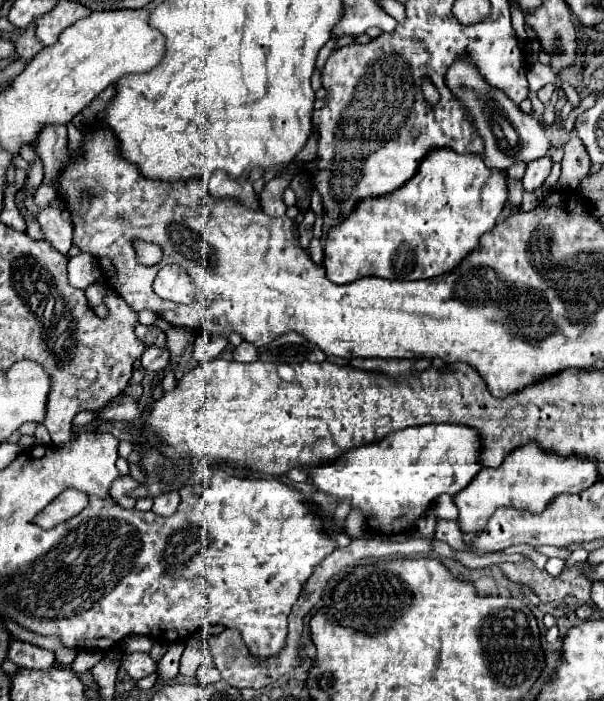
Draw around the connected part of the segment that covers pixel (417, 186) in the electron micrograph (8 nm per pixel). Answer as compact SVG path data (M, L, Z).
M451 149L431 151L421 163L417 175L409 179L409 185L379 197L361 201L357 209L341 225L333 227L325 241L325 271L333 283L353 283L365 275L383 279L431 279L449 273L463 257L467 257L483 233L495 227L507 203L507 179L505 173L487 169L477 155L459 155Z

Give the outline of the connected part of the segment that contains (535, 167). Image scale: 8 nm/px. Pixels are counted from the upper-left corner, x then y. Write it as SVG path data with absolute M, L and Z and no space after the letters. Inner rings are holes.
M543 157L539 161L531 161L525 169L525 175L523 175L523 187L525 191L535 191L543 185L543 181L547 179L549 171L551 171L551 159L549 157Z

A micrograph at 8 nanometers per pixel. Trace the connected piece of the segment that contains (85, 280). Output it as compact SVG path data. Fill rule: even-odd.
M81 253L77 257L69 257L69 283L77 289L87 289L95 283L99 271L97 271L97 259L93 255Z

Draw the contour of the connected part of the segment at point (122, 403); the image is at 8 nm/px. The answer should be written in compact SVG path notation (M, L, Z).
M121 395L113 399L109 405L105 405L103 409L99 409L99 417L107 421L133 421L141 417L141 411L137 409L137 403L131 397Z

